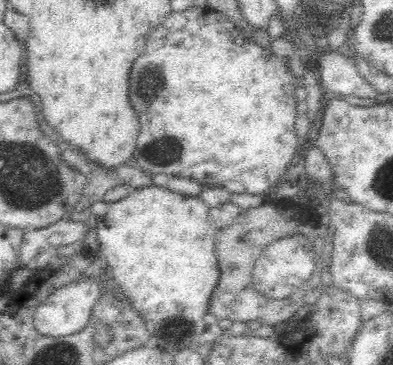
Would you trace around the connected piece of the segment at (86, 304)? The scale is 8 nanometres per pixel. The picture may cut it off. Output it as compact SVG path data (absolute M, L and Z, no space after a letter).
M80 280L62 286L55 294L48 294L33 312L37 331L44 336L68 336L80 332L89 323L91 309L100 294L100 289L101 284L93 280Z

